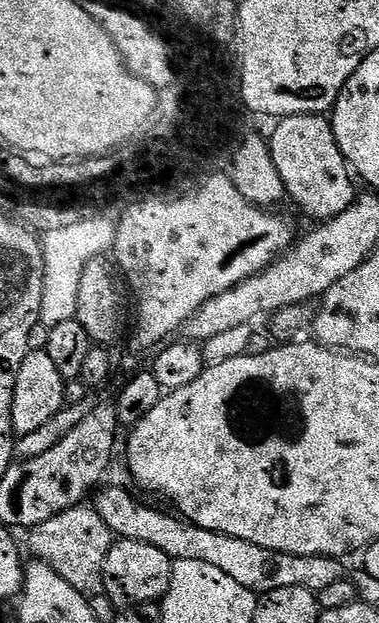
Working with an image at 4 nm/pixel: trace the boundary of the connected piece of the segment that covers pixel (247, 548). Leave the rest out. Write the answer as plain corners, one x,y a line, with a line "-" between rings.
118,485
101,489
97,490
98,498
92,501
92,507
98,512
100,519
108,523
115,538
152,543
152,547
160,547
160,551
164,551
164,555
168,555
173,562
196,559
196,563
209,563
224,571
224,575
236,579
240,587
248,587
248,591
256,595
280,591
280,587
296,586
307,589
309,593
322,595
325,589
332,588
342,577
343,562
337,557
288,555
284,551
268,551
268,547
248,543
248,539
236,539
232,535
208,531
204,527
193,525
181,515
165,513
154,505
145,505
140,498
133,497
128,490
121,489

